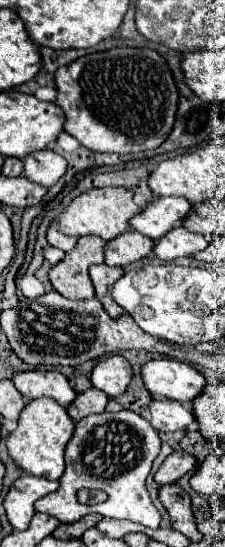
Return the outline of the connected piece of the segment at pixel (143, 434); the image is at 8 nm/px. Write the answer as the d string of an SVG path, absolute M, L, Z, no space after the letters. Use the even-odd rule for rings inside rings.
M123 409L119 413L103 411L103 413L97 413L97 415L85 417L83 421L79 421L75 425L75 433L67 443L67 449L65 449L65 473L59 479L61 487L55 493L49 493L49 495L41 497L35 503L35 509L39 513L45 513L45 515L51 515L51 517L59 519L61 523L73 523L73 521L79 521L81 517L85 517L89 513L99 513L103 517L127 519L127 521L141 523L145 527L157 529L159 523L161 523L161 515L155 509L155 505L151 503L151 499L149 499L149 493L145 489L145 477L151 471L151 463L157 457L159 447L161 447L161 439L157 435L157 431L151 427L151 423L147 419L143 419L141 415L137 415L133 411L127 411L127 409ZM83 487L103 489L107 493L107 501L101 503L101 505L93 505L93 507L81 505L77 501L77 491L83 489Z

